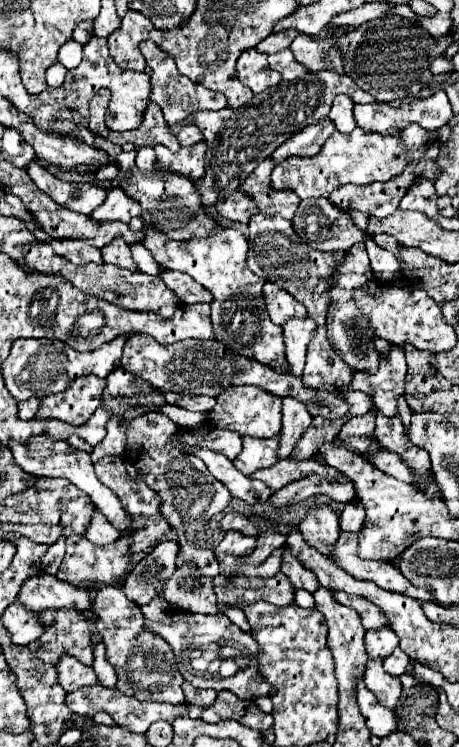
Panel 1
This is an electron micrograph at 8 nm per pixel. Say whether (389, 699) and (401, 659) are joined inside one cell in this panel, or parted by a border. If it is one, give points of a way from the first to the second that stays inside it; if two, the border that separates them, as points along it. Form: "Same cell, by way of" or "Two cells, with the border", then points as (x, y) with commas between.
Two cells, with the border (383, 659), (384, 670), (386, 670), (388, 674), (392, 674), (392, 676), (399, 677)

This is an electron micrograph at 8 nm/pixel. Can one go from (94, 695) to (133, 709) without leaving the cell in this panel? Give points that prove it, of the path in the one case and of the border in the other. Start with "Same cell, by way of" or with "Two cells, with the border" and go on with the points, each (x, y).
Same cell, by way of (96, 700)

